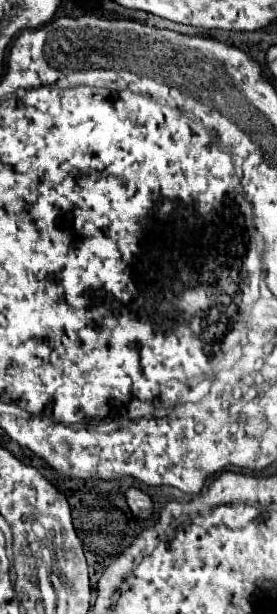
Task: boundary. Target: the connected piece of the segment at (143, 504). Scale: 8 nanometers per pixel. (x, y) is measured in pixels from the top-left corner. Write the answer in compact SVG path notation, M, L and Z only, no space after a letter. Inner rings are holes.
M134 487L132 489L126 489L124 497L126 497L128 507L132 509L132 513L136 517L148 519L152 515L152 499L146 493L142 493L140 489L134 489Z

